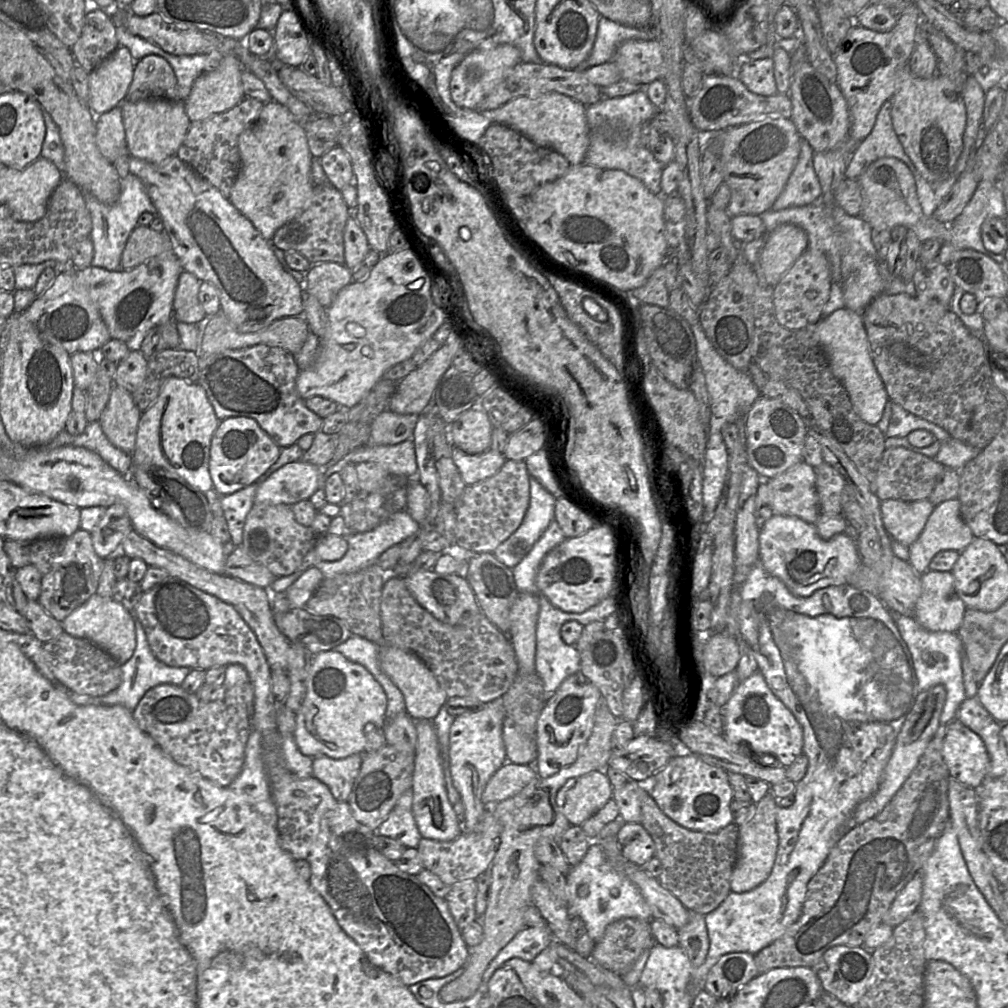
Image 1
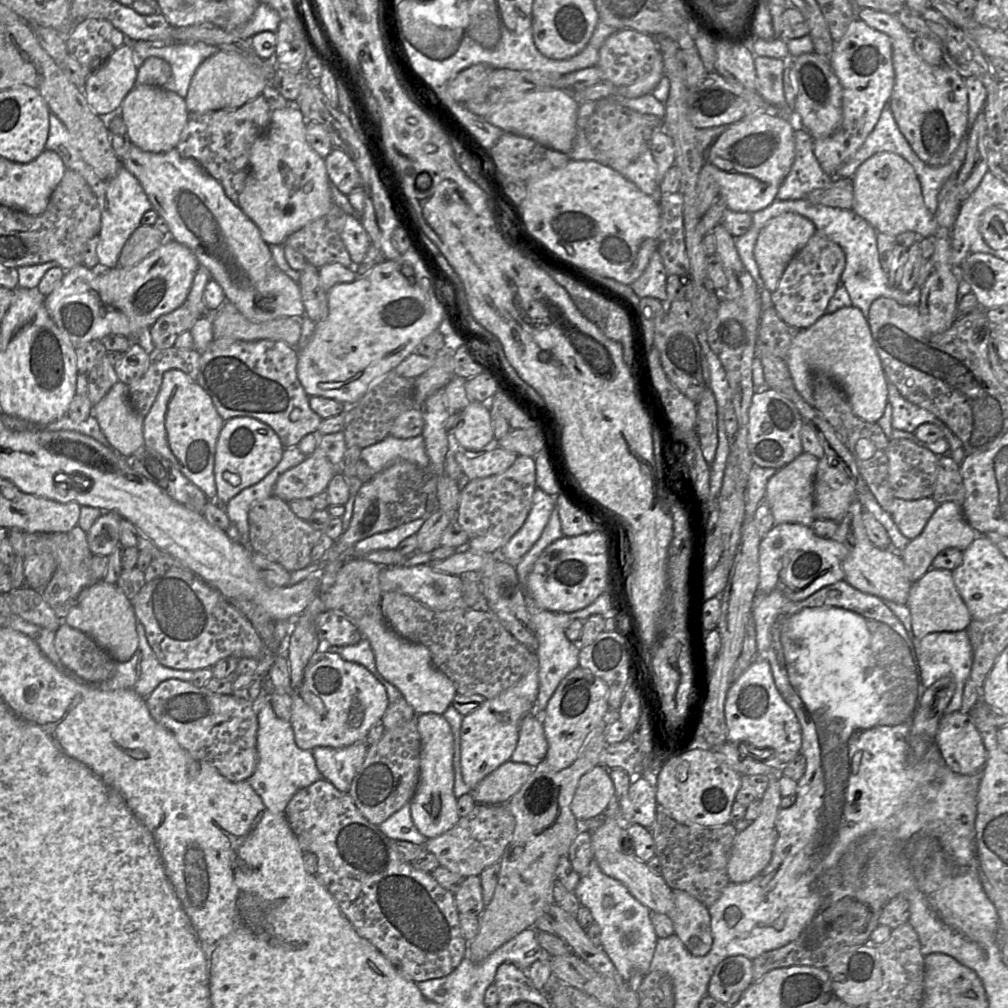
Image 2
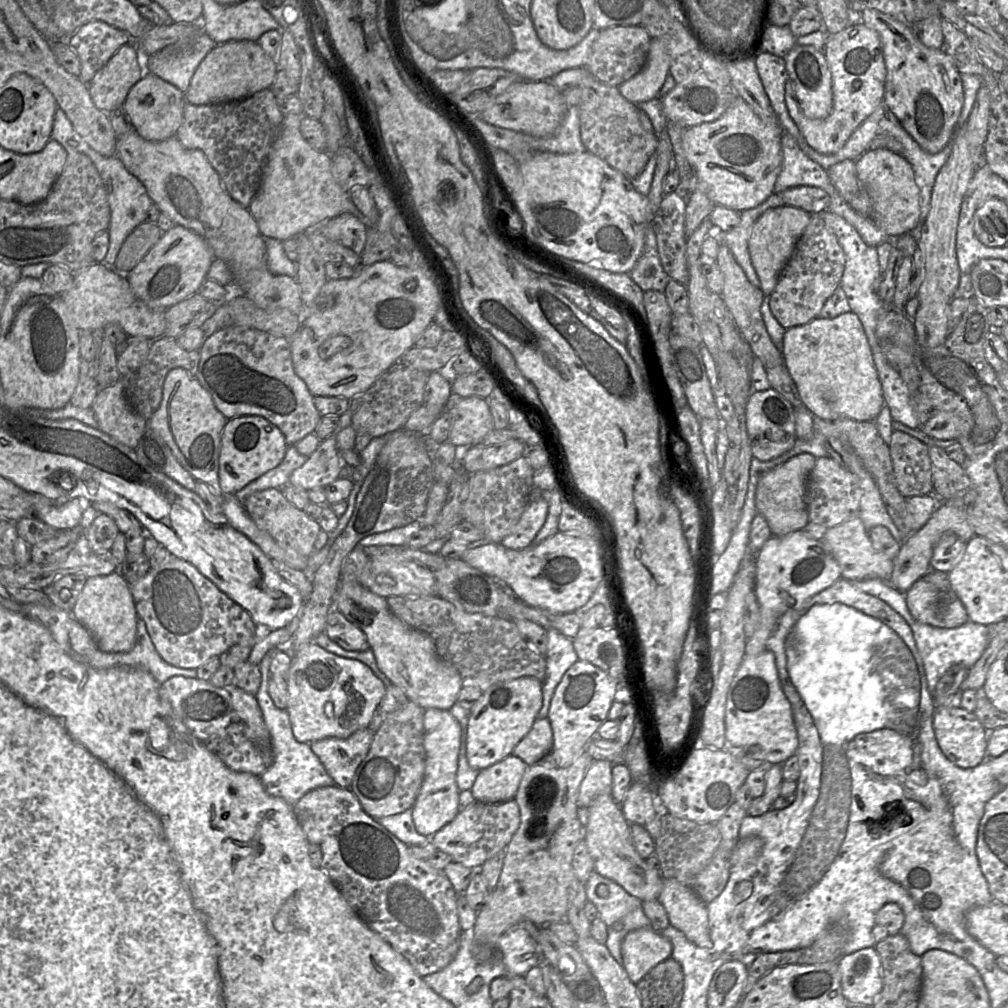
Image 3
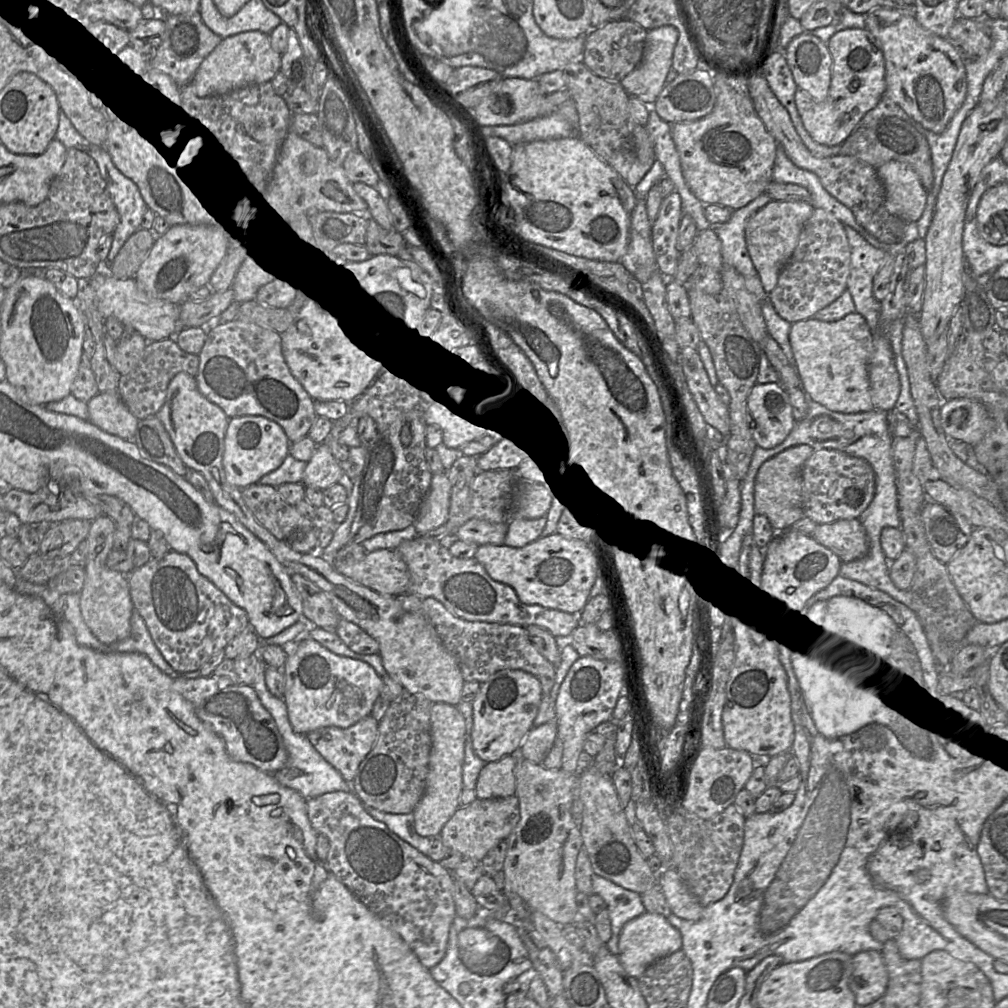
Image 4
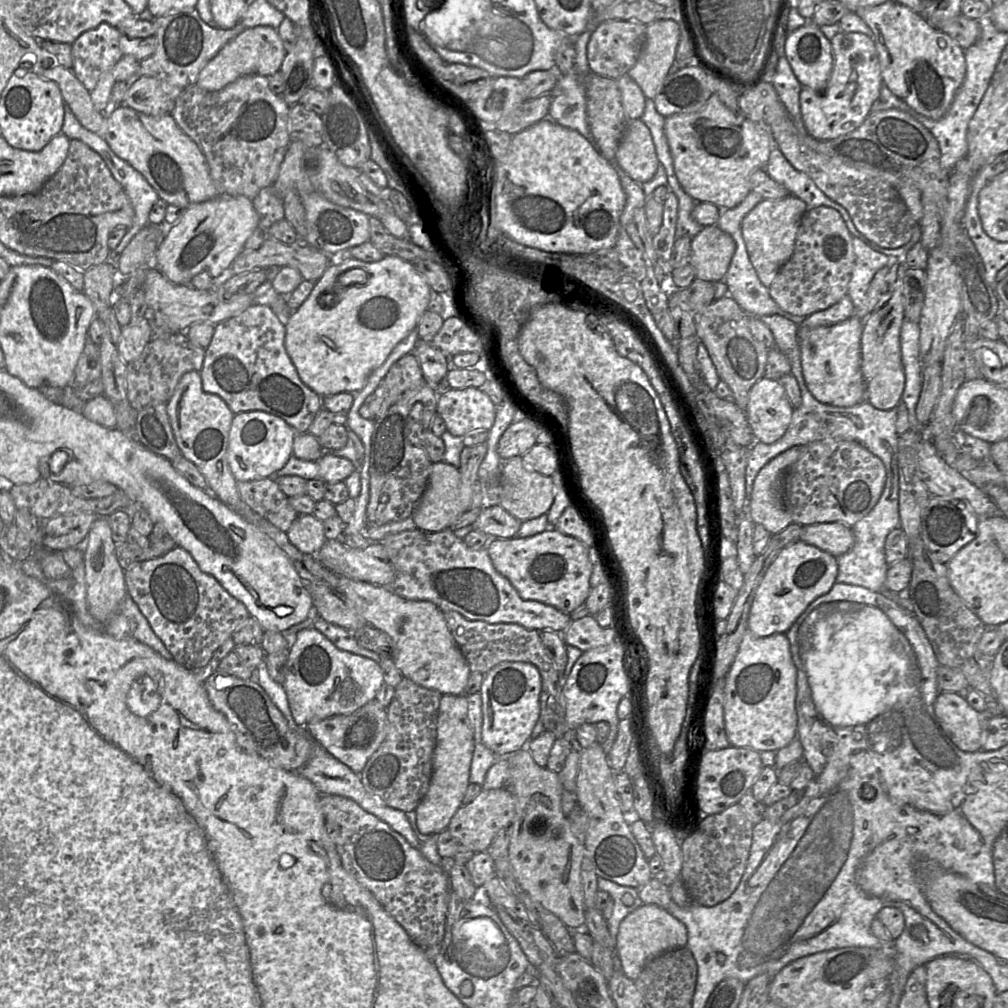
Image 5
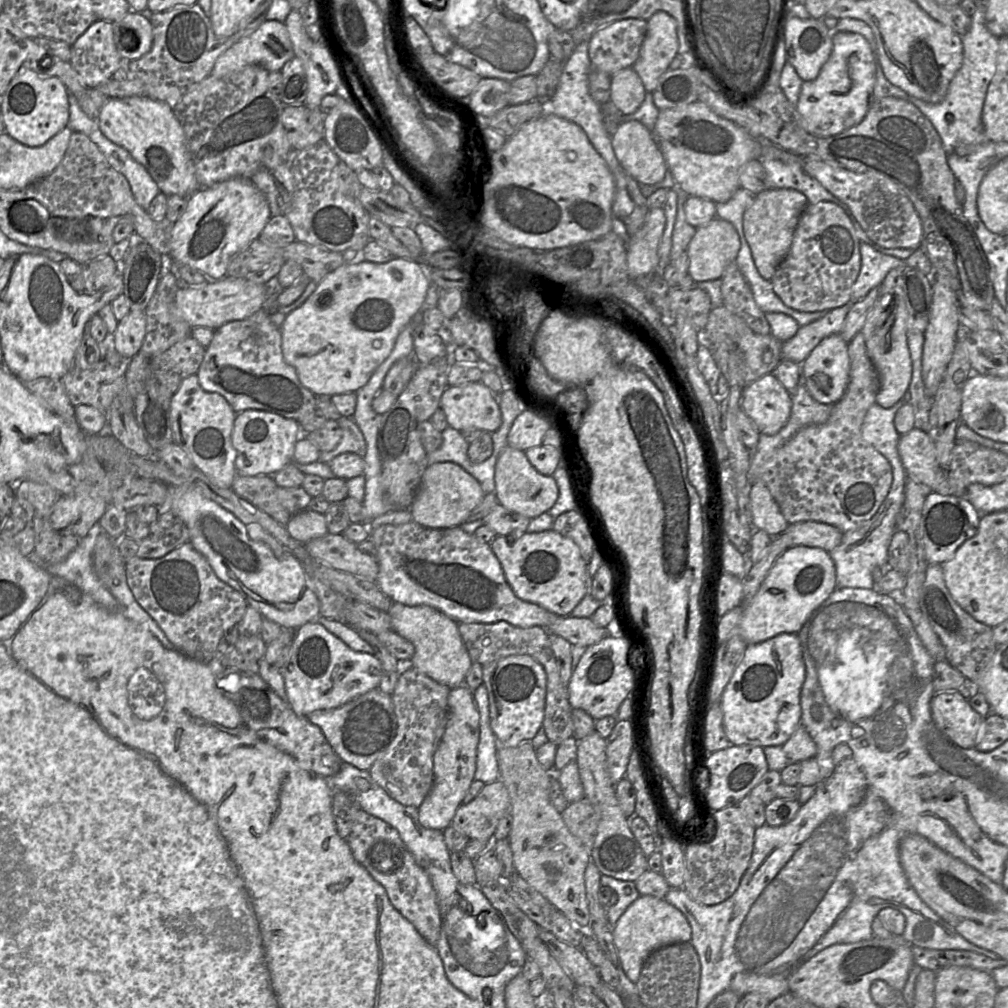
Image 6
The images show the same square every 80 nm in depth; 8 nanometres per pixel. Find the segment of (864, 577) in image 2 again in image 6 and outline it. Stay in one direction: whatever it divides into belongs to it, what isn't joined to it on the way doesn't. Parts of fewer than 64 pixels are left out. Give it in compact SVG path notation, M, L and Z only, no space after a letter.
M804 521L789 524L780 536L787 547L817 547L830 552L841 543L843 532L826 523Z

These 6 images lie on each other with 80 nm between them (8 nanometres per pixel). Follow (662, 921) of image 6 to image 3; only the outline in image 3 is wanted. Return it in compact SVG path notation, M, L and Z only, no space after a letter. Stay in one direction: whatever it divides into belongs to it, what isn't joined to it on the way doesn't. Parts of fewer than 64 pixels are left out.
M650 927L629 932L621 944L623 966L634 984L671 953L671 942Z

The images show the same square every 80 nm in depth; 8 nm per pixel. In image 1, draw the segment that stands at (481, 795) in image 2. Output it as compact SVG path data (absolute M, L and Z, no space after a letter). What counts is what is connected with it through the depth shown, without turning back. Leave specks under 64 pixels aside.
M506 762L488 781L482 794L484 805L499 803L515 796L537 775L535 763L523 765Z

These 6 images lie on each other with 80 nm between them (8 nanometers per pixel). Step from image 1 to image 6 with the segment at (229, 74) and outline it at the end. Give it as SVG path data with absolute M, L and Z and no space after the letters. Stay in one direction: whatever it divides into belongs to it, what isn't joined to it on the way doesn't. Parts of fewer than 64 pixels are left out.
M266 20L255 32L241 38L223 52L217 58L209 76L221 78L247 65L260 65L269 72L281 71L285 63L294 57L295 51L285 23Z

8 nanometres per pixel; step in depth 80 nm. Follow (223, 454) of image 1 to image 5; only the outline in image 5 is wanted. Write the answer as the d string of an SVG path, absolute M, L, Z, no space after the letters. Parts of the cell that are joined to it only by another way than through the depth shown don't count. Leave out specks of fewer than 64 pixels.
M248 411L235 414L229 431L227 460L237 482L271 477L282 469L293 455L293 440L297 433L283 419L264 411Z

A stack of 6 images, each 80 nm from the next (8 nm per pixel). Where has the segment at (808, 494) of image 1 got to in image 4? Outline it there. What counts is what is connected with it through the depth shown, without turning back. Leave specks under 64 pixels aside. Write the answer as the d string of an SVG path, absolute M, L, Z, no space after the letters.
M808 445L790 447L761 465L754 483L755 514L765 516L775 532L786 531L805 517L802 502L802 469L814 450Z

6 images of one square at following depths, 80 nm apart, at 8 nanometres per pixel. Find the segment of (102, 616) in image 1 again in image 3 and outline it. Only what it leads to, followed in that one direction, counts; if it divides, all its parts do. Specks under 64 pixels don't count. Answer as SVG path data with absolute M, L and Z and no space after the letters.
M119 573L89 577L71 609L72 617L92 635L98 647L104 652L129 652L136 642L137 614L130 586Z

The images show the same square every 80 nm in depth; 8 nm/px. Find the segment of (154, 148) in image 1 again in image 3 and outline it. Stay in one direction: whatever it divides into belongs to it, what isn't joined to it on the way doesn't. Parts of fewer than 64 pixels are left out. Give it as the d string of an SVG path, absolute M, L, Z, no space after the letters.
M145 73L130 89L125 102L124 110L132 128L144 139L162 141L176 136L183 121L185 93L173 84L152 73Z

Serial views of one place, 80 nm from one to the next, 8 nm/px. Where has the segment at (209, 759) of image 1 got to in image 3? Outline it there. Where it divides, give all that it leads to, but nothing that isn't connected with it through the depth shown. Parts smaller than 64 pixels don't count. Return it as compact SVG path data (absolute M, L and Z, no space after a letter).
M173 676L160 685L160 696L167 701L191 734L215 753L230 769L261 776L274 762L270 732L264 722L255 695L236 687L216 687L210 680Z

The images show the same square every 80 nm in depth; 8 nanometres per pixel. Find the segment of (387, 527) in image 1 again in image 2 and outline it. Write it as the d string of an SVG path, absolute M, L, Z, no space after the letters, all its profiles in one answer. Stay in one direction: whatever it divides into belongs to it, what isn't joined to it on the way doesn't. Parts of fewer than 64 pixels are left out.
M425 516L416 519L392 530L374 534L357 542L351 548L351 558L364 558L367 553L374 550L396 549L404 539L417 534L422 525L424 525L426 518Z

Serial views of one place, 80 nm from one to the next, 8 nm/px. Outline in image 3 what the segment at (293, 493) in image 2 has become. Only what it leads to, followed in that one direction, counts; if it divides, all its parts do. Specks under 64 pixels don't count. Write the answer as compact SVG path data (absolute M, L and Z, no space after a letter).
M329 435L320 441L306 462L291 474L288 485L306 491L325 488L340 477L342 467L344 464L337 449L336 437Z

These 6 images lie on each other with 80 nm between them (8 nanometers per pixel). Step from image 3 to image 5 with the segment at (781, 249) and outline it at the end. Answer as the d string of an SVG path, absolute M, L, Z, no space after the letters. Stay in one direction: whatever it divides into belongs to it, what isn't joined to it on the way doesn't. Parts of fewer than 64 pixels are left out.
M789 194L781 199L763 199L743 218L742 235L747 252L764 286L771 286L781 267L792 257L797 232L807 211L806 202Z

